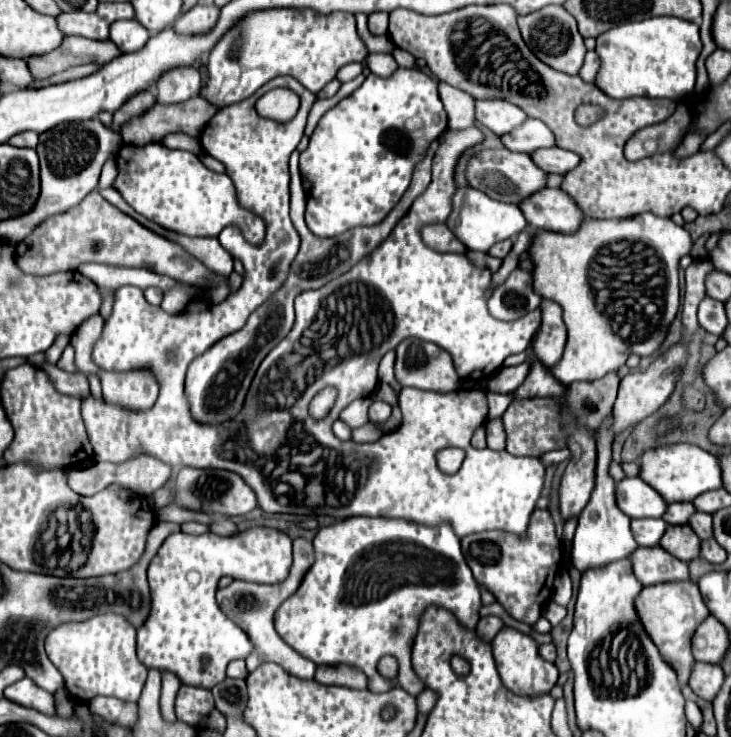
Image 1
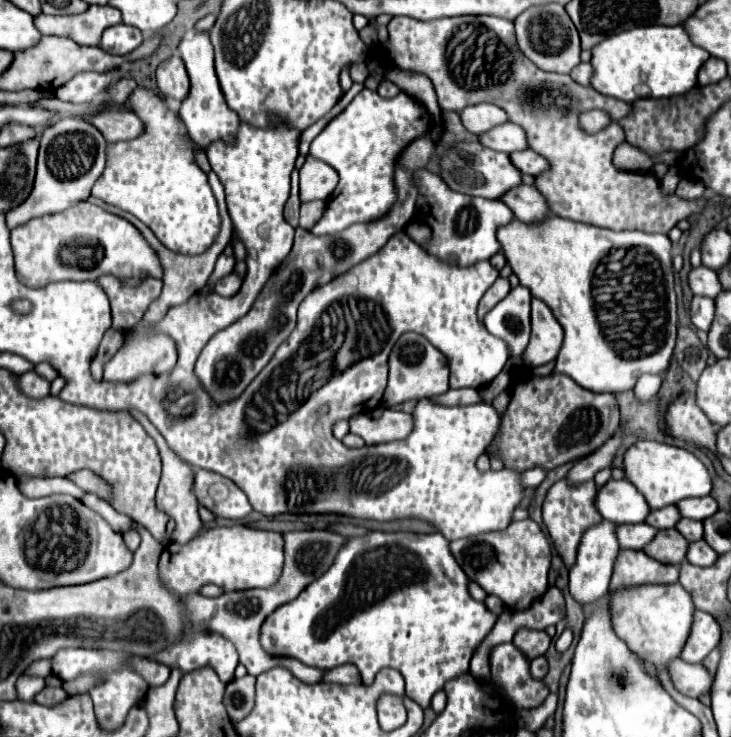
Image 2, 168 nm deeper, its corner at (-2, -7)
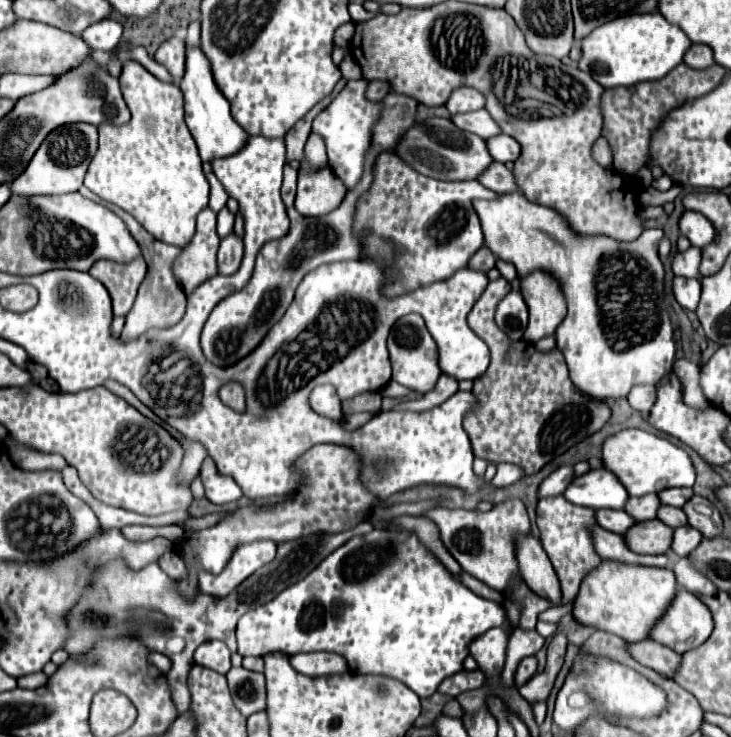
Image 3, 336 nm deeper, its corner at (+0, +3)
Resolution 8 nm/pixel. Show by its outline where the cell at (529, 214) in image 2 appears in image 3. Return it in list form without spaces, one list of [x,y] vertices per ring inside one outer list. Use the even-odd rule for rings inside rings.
[[[492,162],[486,168],[486,174],[482,174],[482,178],[478,178],[478,182],[484,184],[486,188],[494,190],[496,194],[508,194],[508,192],[518,190],[512,172],[504,164],[498,164],[498,162]]]

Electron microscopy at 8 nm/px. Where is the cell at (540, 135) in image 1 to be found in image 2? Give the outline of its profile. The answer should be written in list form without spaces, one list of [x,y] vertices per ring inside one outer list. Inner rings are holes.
[[[512,122],[496,126],[490,132],[480,134],[480,142],[482,142],[482,146],[486,146],[490,150],[498,150],[498,152],[506,152],[506,154],[530,148],[524,128],[520,128],[518,124],[512,124]]]

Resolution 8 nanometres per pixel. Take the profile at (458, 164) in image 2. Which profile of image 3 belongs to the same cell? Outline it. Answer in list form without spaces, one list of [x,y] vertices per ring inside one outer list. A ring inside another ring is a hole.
[[[446,118],[416,122],[408,130],[404,130],[402,138],[394,146],[394,154],[420,174],[436,180],[476,180],[478,174],[492,162],[492,156],[488,154],[486,144],[480,136],[458,130]]]

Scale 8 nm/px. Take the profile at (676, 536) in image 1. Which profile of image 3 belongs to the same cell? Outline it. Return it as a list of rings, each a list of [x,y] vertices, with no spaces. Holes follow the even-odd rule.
[[[654,518],[634,524],[624,538],[626,546],[638,554],[666,554],[672,544],[672,528]]]

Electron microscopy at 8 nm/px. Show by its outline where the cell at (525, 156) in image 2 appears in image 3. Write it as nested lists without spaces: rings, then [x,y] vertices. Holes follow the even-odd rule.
[[[498,134],[498,138],[488,138],[484,142],[496,162],[514,162],[520,156],[520,144],[506,134]]]

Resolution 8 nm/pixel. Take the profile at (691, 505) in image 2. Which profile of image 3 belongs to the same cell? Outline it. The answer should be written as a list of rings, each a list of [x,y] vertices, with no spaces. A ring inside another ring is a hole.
[[[670,488],[670,490],[662,490],[662,494],[658,494],[662,504],[668,506],[678,506],[682,508],[684,502],[692,496],[692,488]]]

